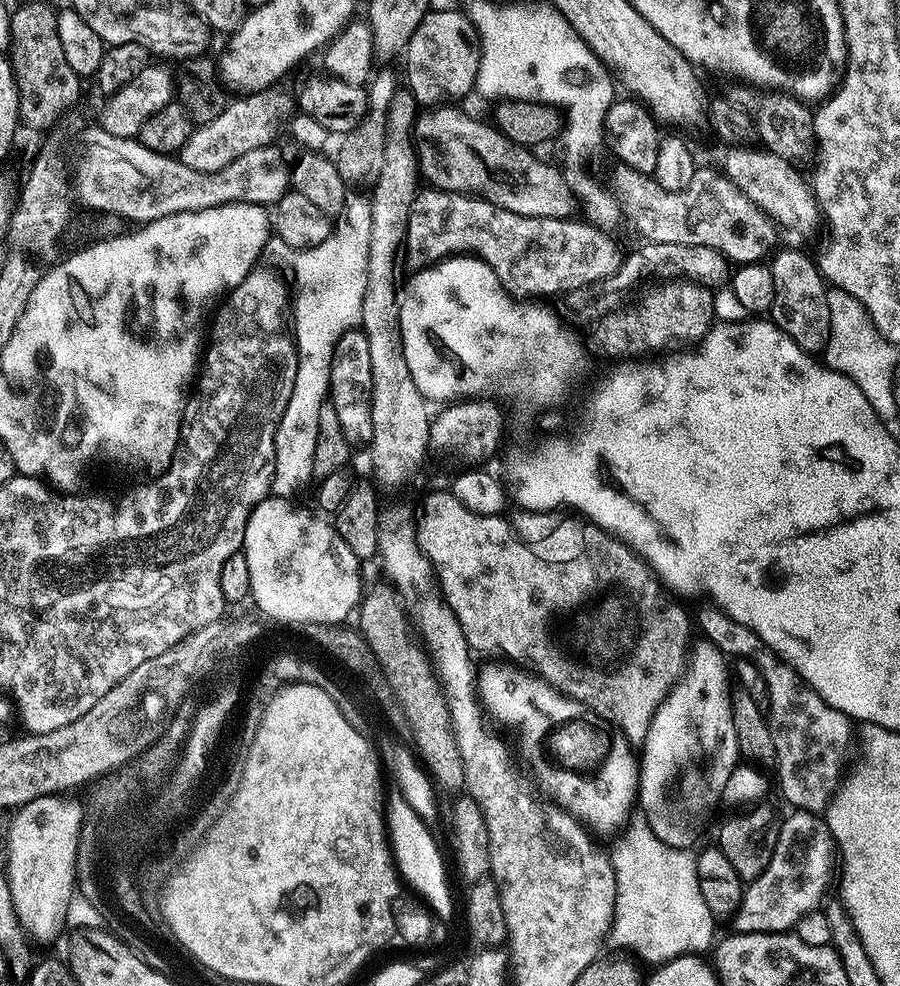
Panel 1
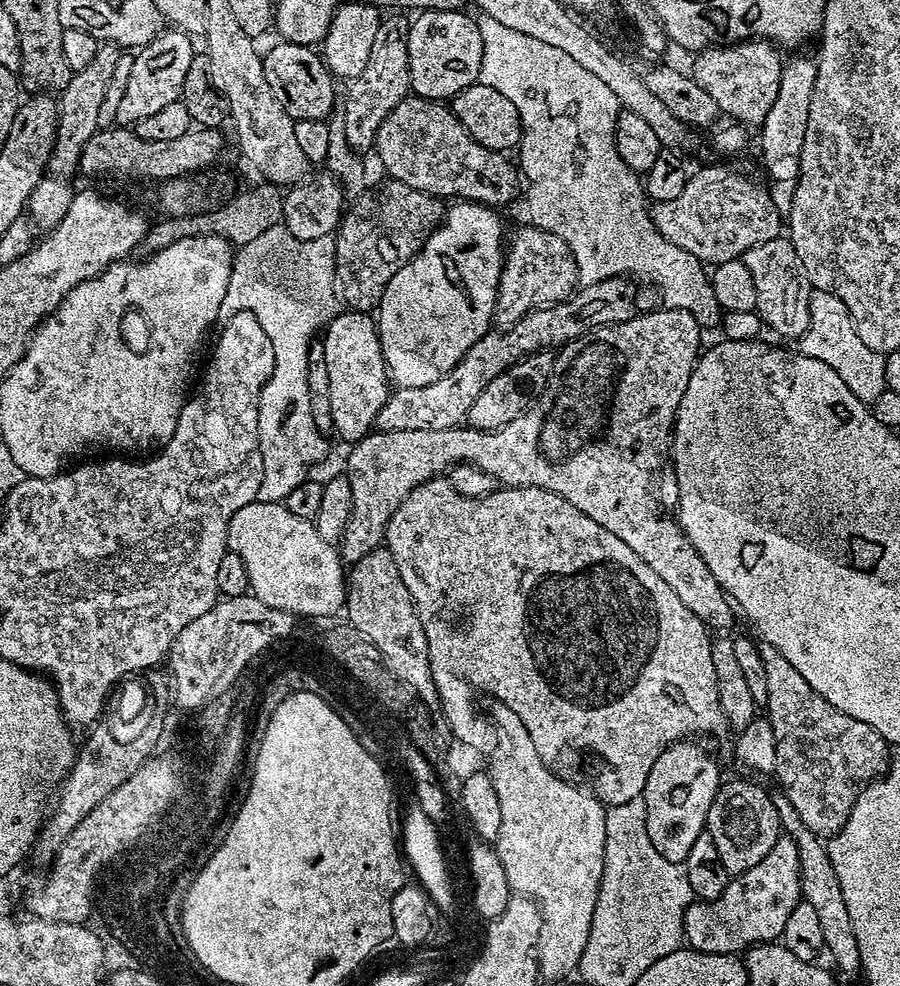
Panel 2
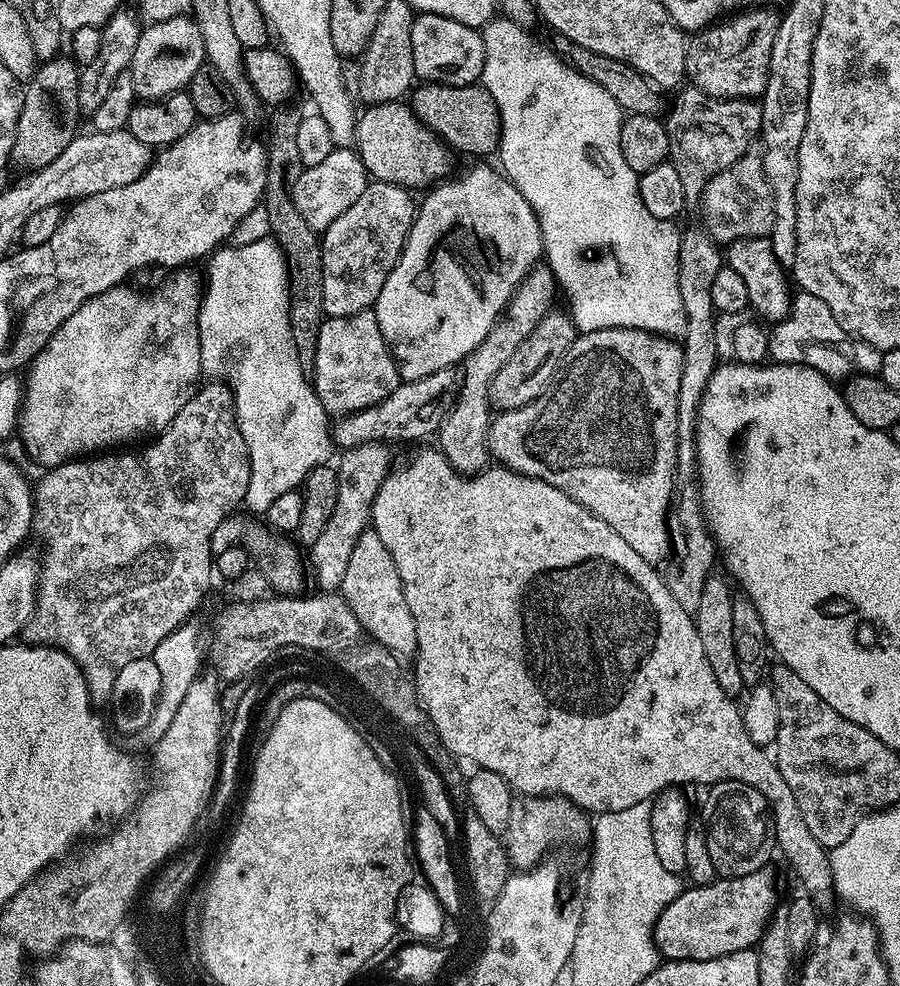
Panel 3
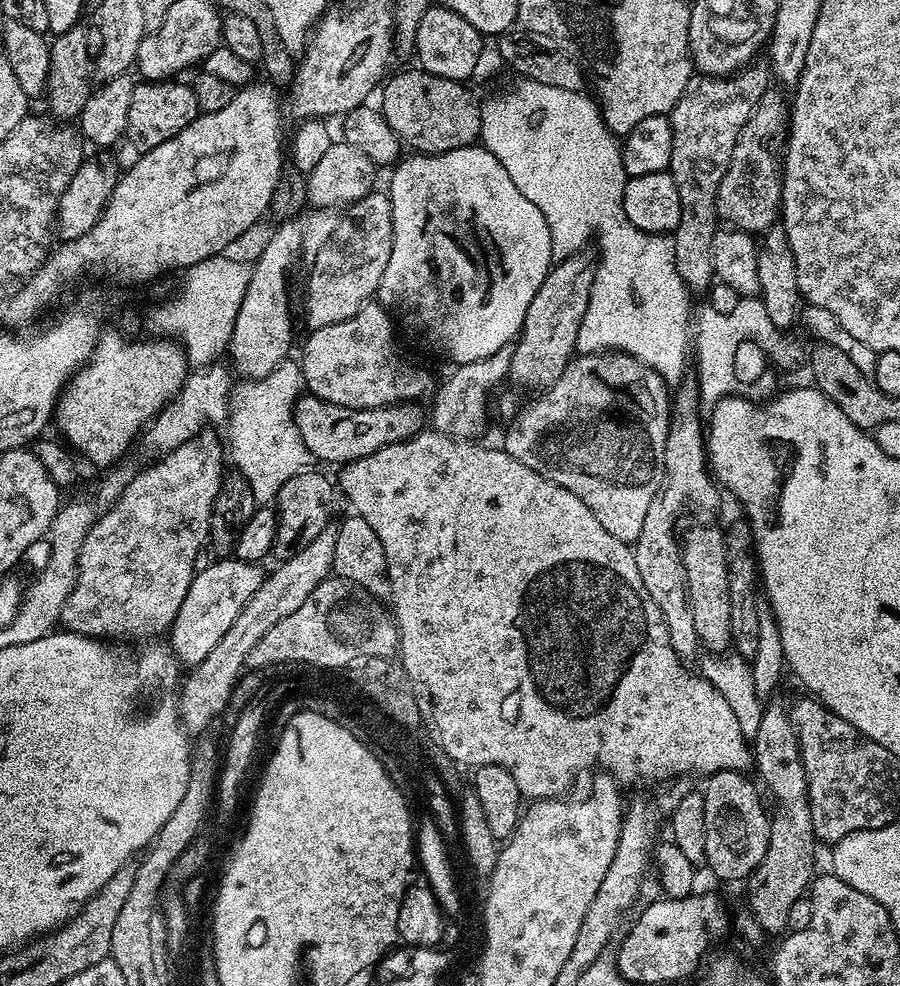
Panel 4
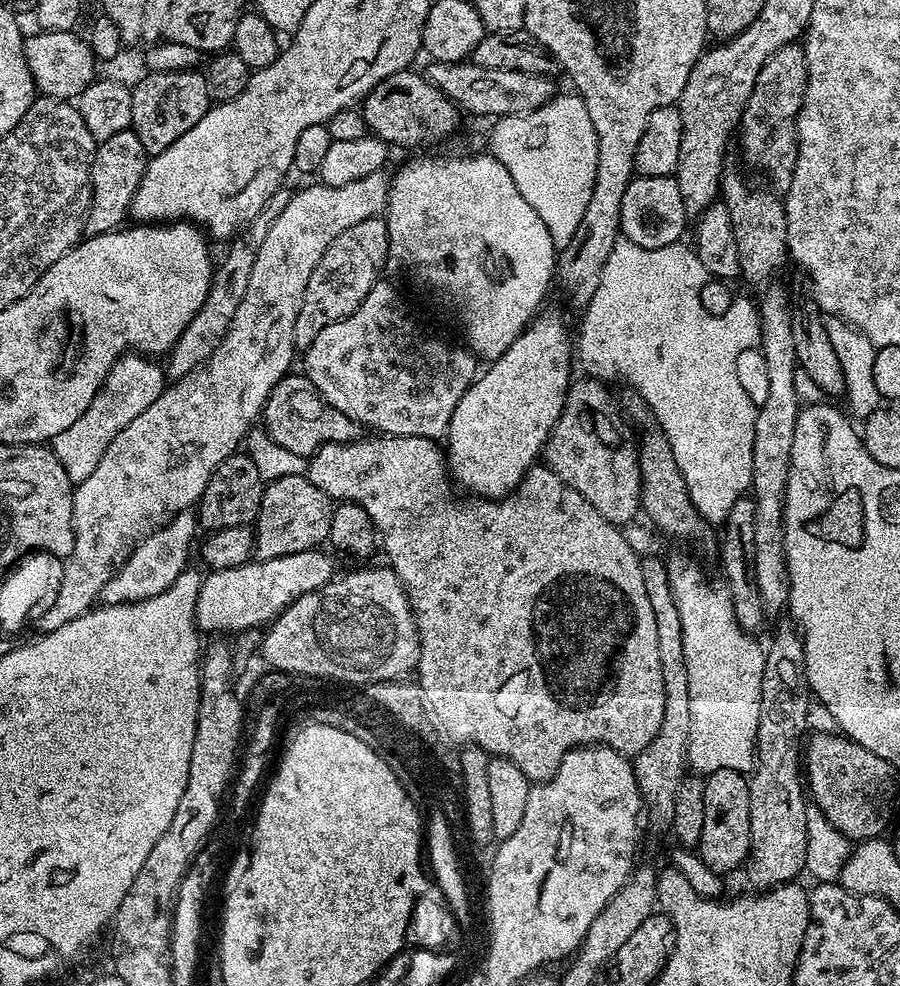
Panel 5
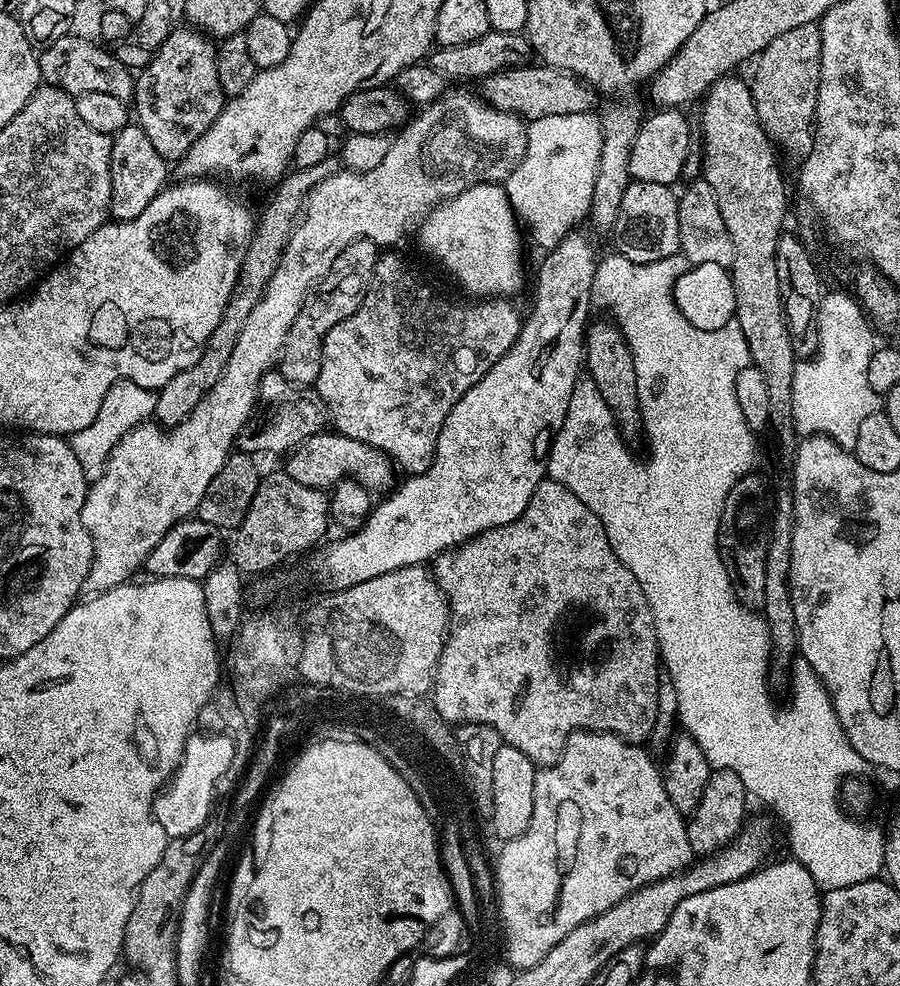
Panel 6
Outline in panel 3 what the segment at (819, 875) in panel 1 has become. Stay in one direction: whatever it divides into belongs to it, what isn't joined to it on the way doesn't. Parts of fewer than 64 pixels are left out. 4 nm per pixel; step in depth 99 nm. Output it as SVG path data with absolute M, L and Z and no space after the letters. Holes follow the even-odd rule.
M768 870L688 886L664 907L652 930L652 938L664 960L722 958L722 954L759 945L775 904L776 880Z

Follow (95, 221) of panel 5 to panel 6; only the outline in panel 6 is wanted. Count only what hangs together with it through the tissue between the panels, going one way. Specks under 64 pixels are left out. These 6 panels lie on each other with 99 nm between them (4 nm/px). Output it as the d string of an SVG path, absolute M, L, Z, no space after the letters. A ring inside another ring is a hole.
M129 122L121 132L112 137L112 149L110 150L110 178L112 179L112 206L110 216L113 221L133 220L154 202L154 198L163 192L168 180L169 161L154 150L150 138L140 129L140 125Z

